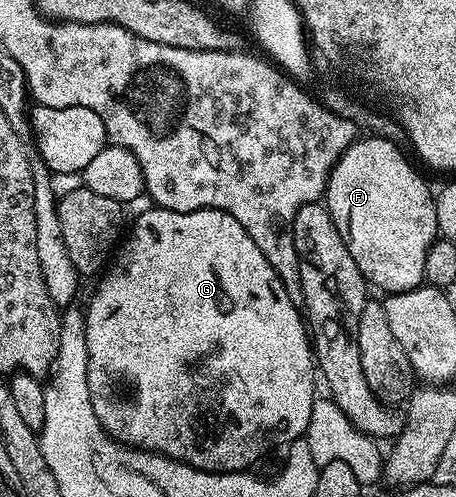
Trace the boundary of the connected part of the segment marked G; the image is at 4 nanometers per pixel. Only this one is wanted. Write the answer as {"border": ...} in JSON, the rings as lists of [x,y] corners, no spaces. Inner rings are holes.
{"border":[[[150,208],[131,226],[131,235],[122,243],[121,249],[118,251],[117,257],[114,259],[113,265],[102,275],[103,283],[95,290],[95,295],[91,298],[91,303],[85,307],[86,332],[87,332],[87,360],[92,371],[104,370],[107,374],[116,374],[119,378],[124,378],[129,385],[135,389],[135,403],[132,404],[131,410],[119,410],[119,406],[115,402],[111,402],[107,407],[102,407],[101,421],[103,430],[110,438],[114,438],[116,442],[122,442],[124,446],[133,446],[141,450],[154,450],[157,454],[163,454],[166,458],[175,458],[178,462],[189,464],[198,470],[214,470],[216,472],[243,472],[254,464],[258,458],[263,458],[270,452],[274,446],[286,447],[295,441],[296,438],[302,438],[307,433],[307,425],[311,422],[311,413],[313,412],[313,404],[317,397],[315,391],[315,378],[317,382],[317,363],[313,357],[313,343],[309,337],[308,327],[305,325],[304,315],[301,313],[300,307],[295,306],[294,302],[289,298],[289,292],[285,288],[285,284],[279,279],[279,274],[269,264],[269,260],[265,256],[265,252],[261,252],[261,248],[257,248],[257,244],[253,240],[253,236],[249,236],[249,232],[245,232],[245,228],[241,228],[241,224],[237,224],[237,220],[233,220],[233,216],[229,216],[223,210],[194,210],[193,212],[177,212],[176,210],[165,210],[162,208]]]}

